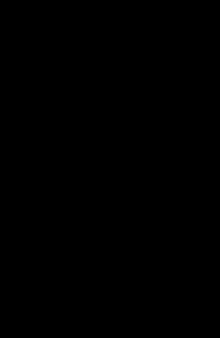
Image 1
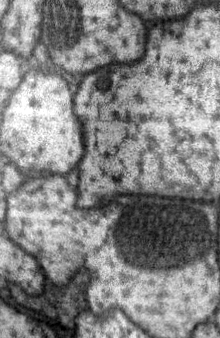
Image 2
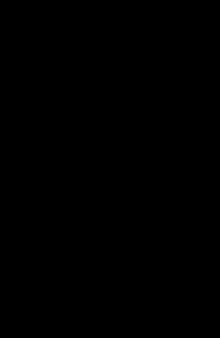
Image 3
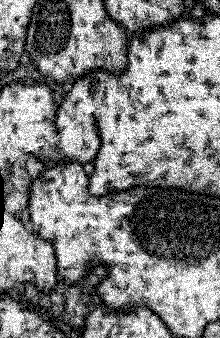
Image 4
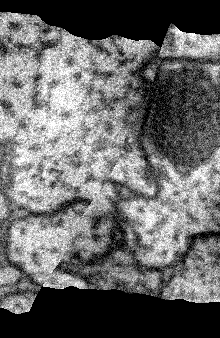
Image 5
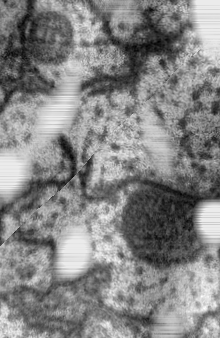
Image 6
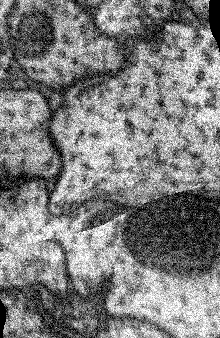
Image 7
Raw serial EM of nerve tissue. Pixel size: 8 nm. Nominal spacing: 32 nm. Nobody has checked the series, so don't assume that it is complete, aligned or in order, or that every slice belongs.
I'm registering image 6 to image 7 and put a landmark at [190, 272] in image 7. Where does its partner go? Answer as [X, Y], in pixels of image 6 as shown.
[177, 262]

